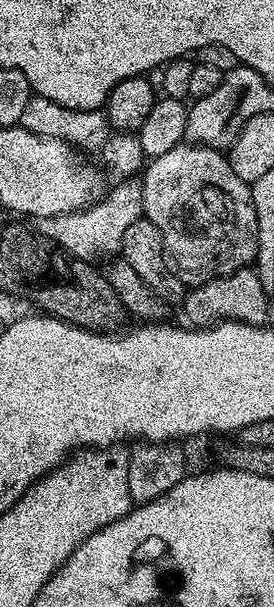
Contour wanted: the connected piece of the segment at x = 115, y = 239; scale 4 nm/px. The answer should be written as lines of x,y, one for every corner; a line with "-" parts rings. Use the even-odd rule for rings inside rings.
121,179
116,183
118,185
114,189
112,186
107,196
104,196
88,211
40,218
40,232
49,240
57,242
73,256
82,257
85,261
96,262
97,257
110,256
109,258
112,258
120,254
125,243
127,227
131,227
131,223
142,220
145,204
140,180

